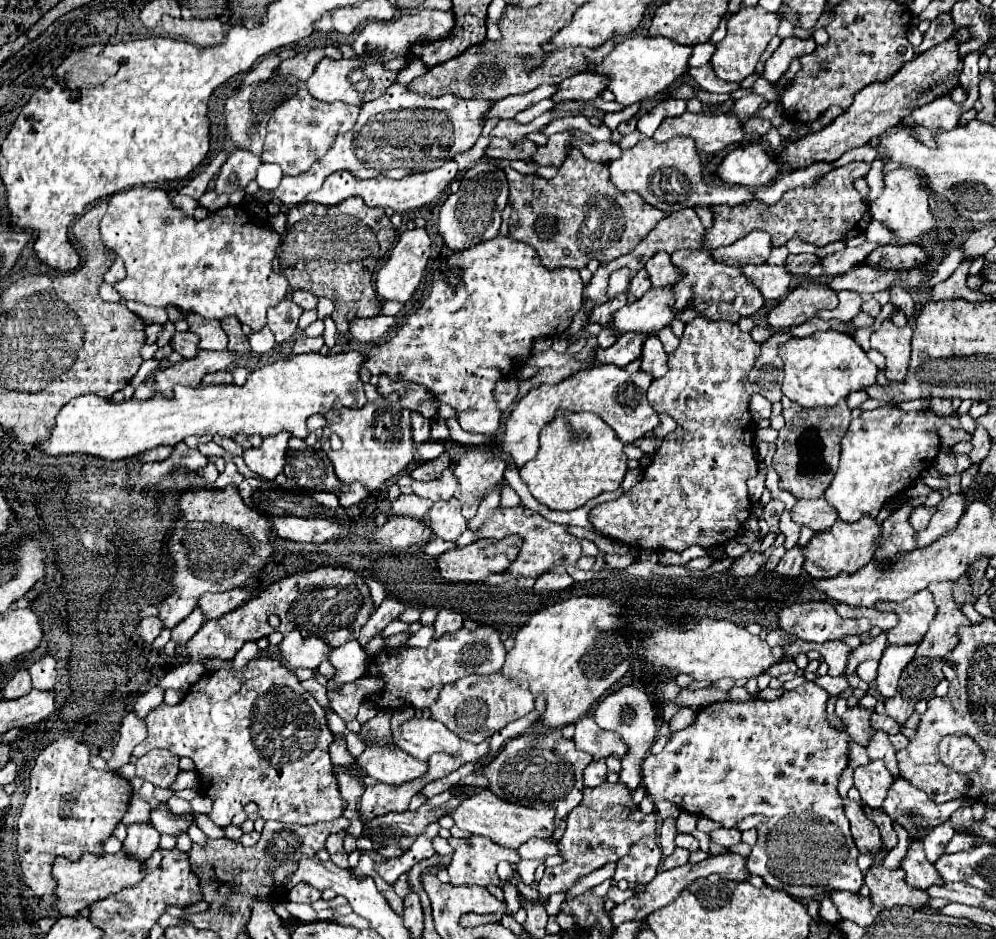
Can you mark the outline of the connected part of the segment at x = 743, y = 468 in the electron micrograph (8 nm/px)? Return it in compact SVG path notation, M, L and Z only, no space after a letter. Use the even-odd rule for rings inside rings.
M697 316L685 324L679 348L669 354L669 372L659 380L653 380L647 392L647 398L657 412L667 412L675 418L677 430L671 436L665 436L651 466L643 474L643 480L631 492L613 502L599 504L589 512L589 522L599 534L633 548L683 552L693 544L703 548L721 546L741 532L745 520L751 516L745 482L757 474L759 464L753 452L755 424L749 414L749 392L741 378L749 374L757 356L759 344L733 322L711 322Z

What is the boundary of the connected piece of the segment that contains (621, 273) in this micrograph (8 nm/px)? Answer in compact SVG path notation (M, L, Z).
M619 268L611 274L609 278L609 298L621 294L621 292L627 292L629 288L629 280L631 280L631 272L629 268Z

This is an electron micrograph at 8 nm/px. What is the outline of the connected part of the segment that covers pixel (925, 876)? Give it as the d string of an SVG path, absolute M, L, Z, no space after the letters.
M911 842L909 854L901 862L901 868L905 870L905 882L911 888L917 890L927 890L931 886L943 886L943 880L935 866L925 860L923 844L921 842Z

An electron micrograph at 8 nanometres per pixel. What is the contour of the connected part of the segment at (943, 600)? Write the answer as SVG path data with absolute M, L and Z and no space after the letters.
M951 582L931 584L929 590L933 594L939 612L935 614L927 634L921 640L917 656L945 658L959 644L959 634L957 634L959 626L967 626L971 622L951 600Z

